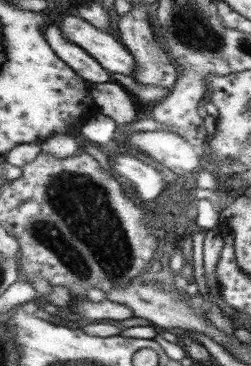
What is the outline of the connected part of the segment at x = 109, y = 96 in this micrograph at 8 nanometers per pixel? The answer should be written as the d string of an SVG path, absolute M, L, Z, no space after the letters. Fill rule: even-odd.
M116 81L90 84L88 92L94 98L100 114L115 119L118 125L128 125L137 120L130 92Z

